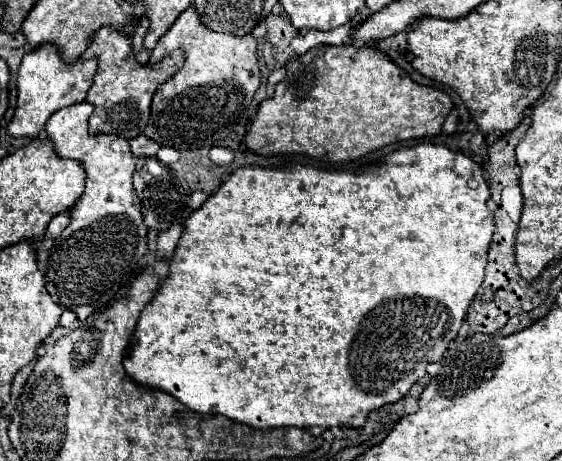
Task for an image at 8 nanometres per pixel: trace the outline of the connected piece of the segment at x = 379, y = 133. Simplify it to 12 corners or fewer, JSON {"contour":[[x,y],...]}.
{"contour":[[377,48],[289,60],[247,150],[353,162],[439,134],[449,94]]}

